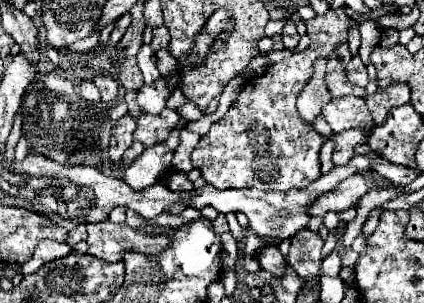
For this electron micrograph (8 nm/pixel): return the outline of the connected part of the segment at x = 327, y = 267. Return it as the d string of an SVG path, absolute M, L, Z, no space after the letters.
M331 252L331 254L323 260L323 274L325 274L325 276L338 277L341 268L341 258L339 258L337 252Z

